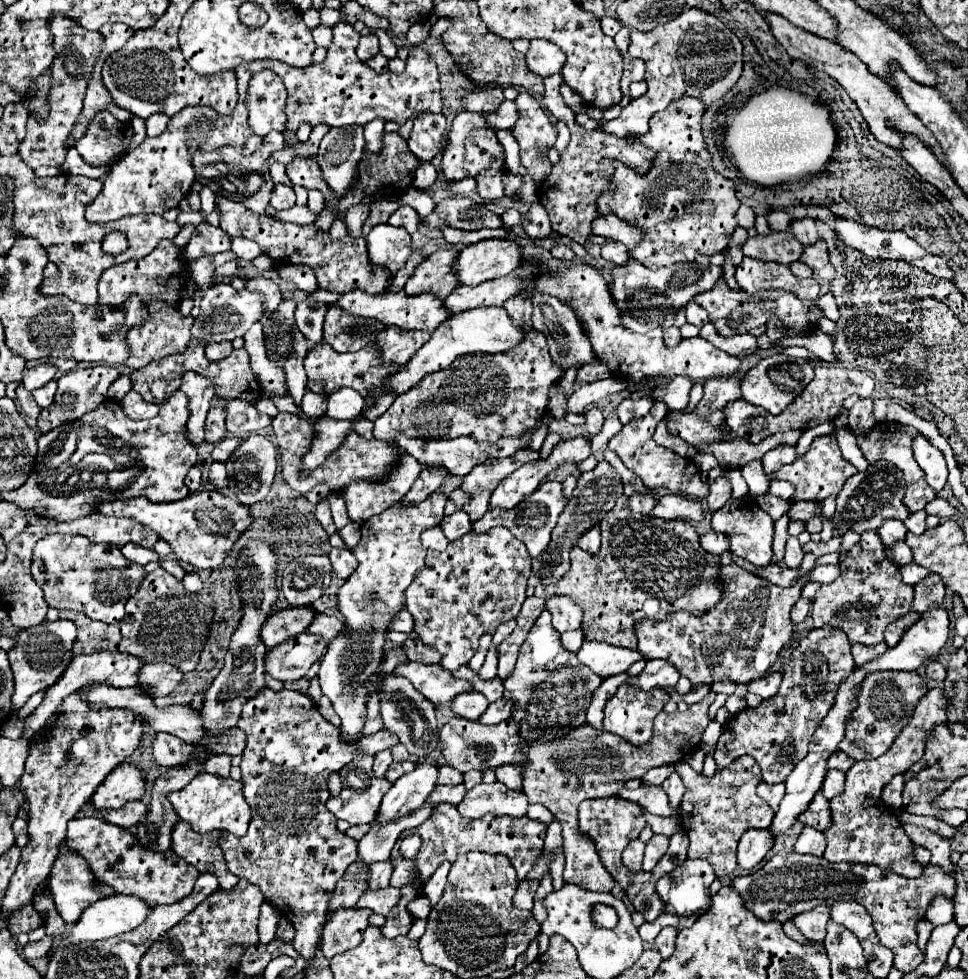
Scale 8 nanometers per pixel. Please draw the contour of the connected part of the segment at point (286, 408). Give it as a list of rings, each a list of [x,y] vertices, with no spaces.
[[[279,396],[279,398],[271,398],[273,404],[277,406],[277,410],[283,410],[283,412],[289,412],[289,414],[301,414],[303,418],[307,418],[301,410],[297,410],[297,406],[293,404],[293,400],[289,396]]]

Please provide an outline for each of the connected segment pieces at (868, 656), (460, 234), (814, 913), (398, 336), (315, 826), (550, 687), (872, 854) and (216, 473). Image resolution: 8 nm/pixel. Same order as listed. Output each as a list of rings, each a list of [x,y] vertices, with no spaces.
[[[881,642],[877,646],[863,646],[863,644],[853,644],[853,658],[857,666],[863,666],[863,662],[871,662],[879,658],[881,654],[887,652],[887,644]]]
[[[443,228],[441,230],[445,240],[451,242],[451,244],[475,244],[479,240],[489,240],[489,238],[499,238],[499,240],[505,240],[507,238],[507,230],[505,228],[499,228],[499,230],[473,230],[473,232],[465,232],[465,230],[455,230],[455,228]]]
[[[819,904],[815,906],[813,910],[809,912],[803,912],[803,914],[797,914],[793,918],[793,924],[809,938],[809,940],[815,940],[815,942],[821,942],[825,938],[825,926],[829,922],[829,906],[825,904]]]
[[[387,326],[385,330],[381,330],[377,334],[377,340],[371,346],[365,346],[363,350],[349,352],[349,354],[339,354],[331,346],[321,342],[315,348],[311,348],[305,356],[305,372],[309,376],[307,388],[311,392],[323,394],[323,396],[335,392],[339,386],[349,386],[349,388],[357,390],[361,396],[367,392],[375,392],[377,402],[373,406],[365,408],[365,418],[375,420],[395,400],[393,394],[381,394],[383,378],[393,374],[401,364],[405,364],[427,342],[429,336],[431,334],[427,334],[427,330],[411,330],[409,332],[409,330],[399,330],[397,326]]]
[[[261,690],[255,698],[247,698],[243,704],[243,714],[237,726],[247,736],[247,748],[243,752],[241,772],[243,772],[243,792],[253,810],[253,818],[249,824],[249,832],[243,838],[235,838],[233,834],[223,834],[219,846],[227,860],[229,872],[239,878],[249,880],[251,884],[259,886],[265,900],[295,926],[293,948],[305,960],[315,956],[315,946],[321,938],[321,930],[327,922],[327,904],[335,884],[345,874],[347,866],[357,860],[357,842],[347,834],[337,832],[337,818],[325,808],[329,798],[327,790],[327,774],[333,770],[341,770],[345,764],[353,762],[355,752],[361,754],[377,754],[381,750],[393,748],[399,738],[387,730],[379,730],[377,734],[363,736],[357,746],[353,744],[339,744],[337,742],[337,728],[331,726],[317,710],[315,702],[295,690]]]
[[[543,610],[519,650],[513,674],[505,680],[503,698],[513,700],[511,720],[519,722],[523,746],[549,742],[551,738],[559,738],[559,734],[567,734],[567,730],[585,726],[585,710],[591,702],[591,694],[595,694],[601,682],[603,680],[597,674],[591,674],[573,652],[563,648],[561,634],[551,626],[551,614]]]
[[[929,690],[917,704],[911,722],[901,730],[899,738],[891,744],[887,754],[881,754],[875,760],[861,760],[847,770],[845,790],[843,794],[831,800],[831,826],[823,832],[827,838],[825,856],[829,862],[861,862],[875,864],[883,870],[891,870],[895,874],[903,874],[907,878],[917,878],[925,872],[927,866],[919,864],[911,852],[911,840],[903,832],[903,824],[897,814],[883,804],[881,790],[895,774],[907,772],[925,752],[925,740],[931,734],[937,722],[947,720],[947,698],[943,690]]]
[[[213,462],[213,464],[211,464],[209,482],[211,482],[215,488],[225,488],[225,486],[227,486],[227,472],[225,472],[225,464],[223,464],[223,462]]]

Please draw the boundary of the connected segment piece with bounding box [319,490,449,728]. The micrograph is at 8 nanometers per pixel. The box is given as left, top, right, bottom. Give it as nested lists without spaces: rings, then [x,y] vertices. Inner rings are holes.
[[[437,490],[415,506],[403,506],[403,502],[397,502],[391,506],[391,510],[383,510],[383,514],[377,514],[375,518],[369,518],[361,524],[361,542],[353,548],[359,566],[337,594],[339,610],[345,616],[345,634],[329,642],[319,668],[321,690],[339,714],[341,726],[363,728],[365,724],[363,708],[369,690],[365,686],[359,686],[359,682],[365,680],[361,676],[377,672],[387,624],[391,622],[393,614],[405,606],[403,592],[413,582],[417,570],[425,566],[425,550],[419,542],[419,534],[441,522],[447,500],[449,498]]]

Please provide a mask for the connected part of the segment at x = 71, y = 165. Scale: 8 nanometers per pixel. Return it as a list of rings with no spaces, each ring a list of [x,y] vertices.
[[[71,148],[69,150],[69,154],[67,154],[67,160],[63,162],[63,172],[69,172],[69,174],[81,174],[81,176],[89,176],[89,178],[101,178],[107,170],[109,170],[109,166],[103,166],[103,168],[97,168],[97,166],[91,166],[91,164],[87,164],[79,154],[77,154],[77,150],[75,148]]]

